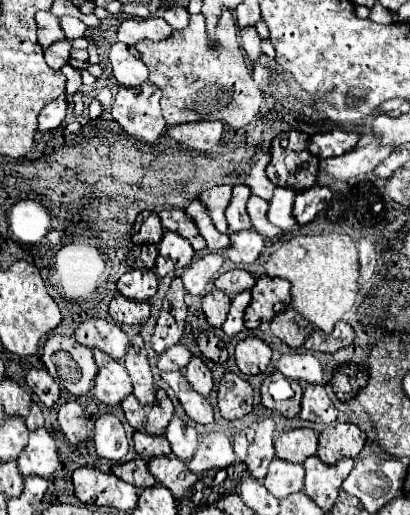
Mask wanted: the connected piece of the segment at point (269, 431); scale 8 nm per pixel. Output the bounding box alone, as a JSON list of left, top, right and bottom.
[233,416,275,478]

